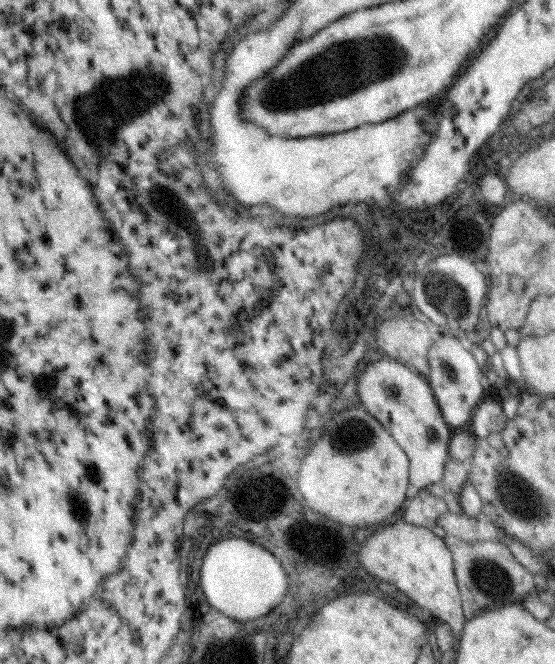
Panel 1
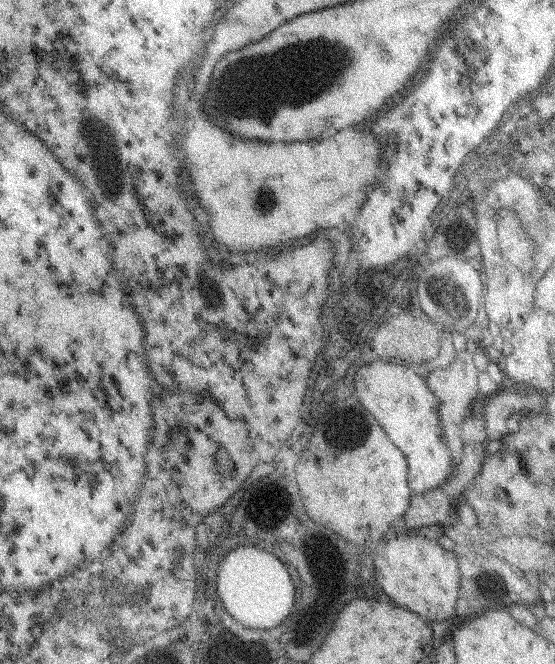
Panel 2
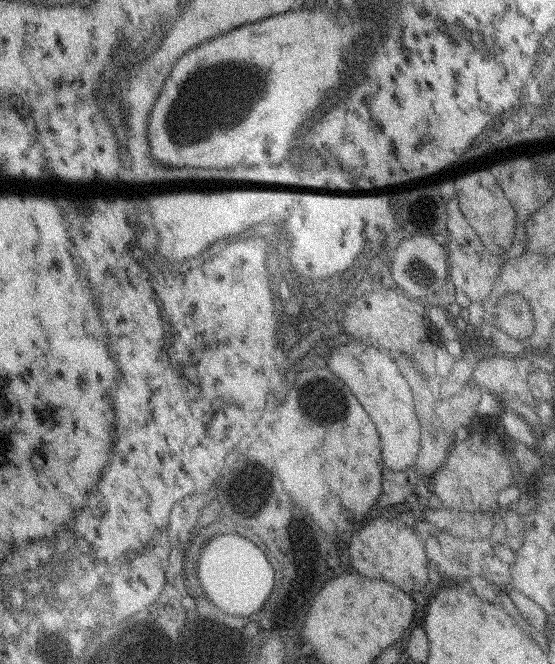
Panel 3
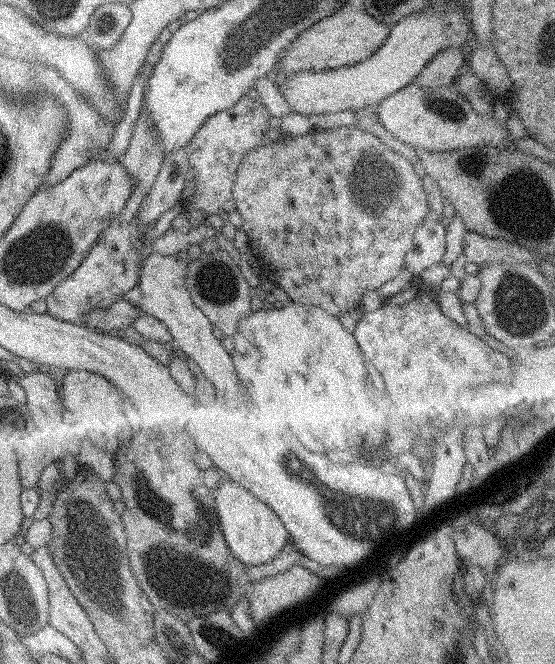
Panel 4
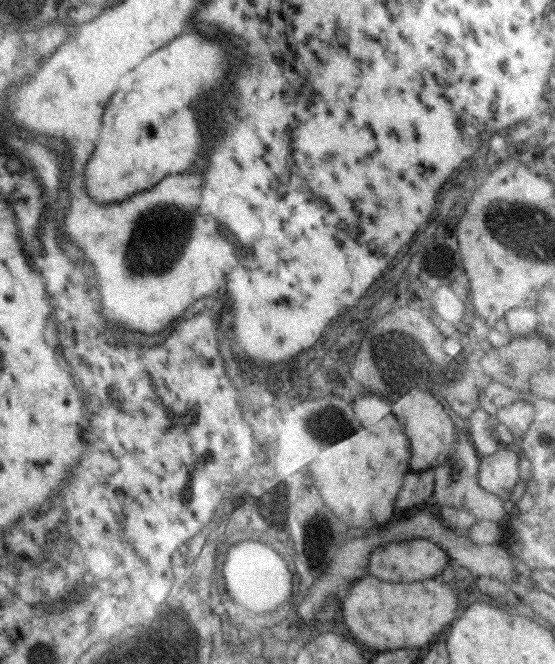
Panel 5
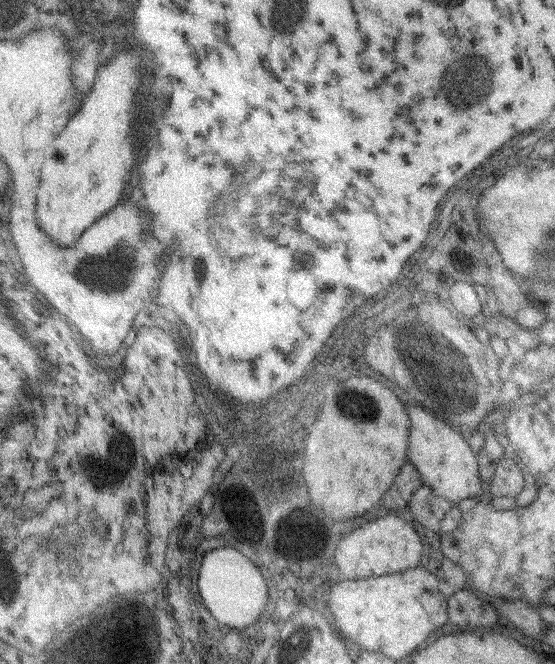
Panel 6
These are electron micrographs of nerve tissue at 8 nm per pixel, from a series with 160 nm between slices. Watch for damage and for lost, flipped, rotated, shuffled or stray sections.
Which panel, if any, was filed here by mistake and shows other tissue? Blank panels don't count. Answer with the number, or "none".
4

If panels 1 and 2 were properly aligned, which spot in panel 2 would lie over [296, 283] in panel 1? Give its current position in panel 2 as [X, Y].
[305, 287]

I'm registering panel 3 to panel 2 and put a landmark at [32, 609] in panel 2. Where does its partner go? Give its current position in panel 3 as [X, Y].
[11, 598]

